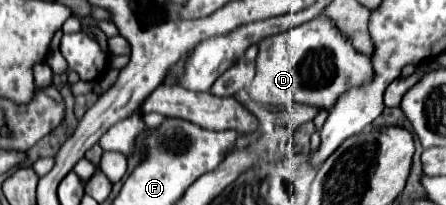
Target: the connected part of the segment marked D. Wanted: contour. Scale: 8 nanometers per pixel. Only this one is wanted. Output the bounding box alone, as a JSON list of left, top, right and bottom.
[251,16,371,108]

